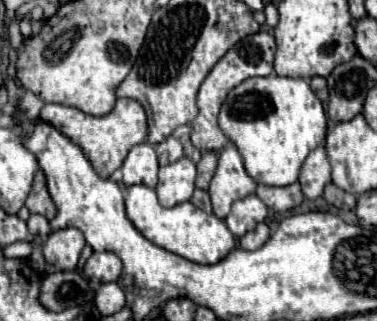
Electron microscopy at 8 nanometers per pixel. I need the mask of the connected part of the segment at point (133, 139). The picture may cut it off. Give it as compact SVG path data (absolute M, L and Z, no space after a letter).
M117 99L113 111L103 117L93 117L67 105L45 103L39 111L39 119L53 125L59 133L69 137L75 145L79 145L93 169L97 171L97 175L103 179L107 179L115 169L121 167L133 145L143 143L147 137L147 115L135 99Z

